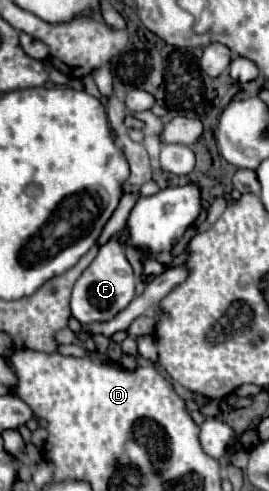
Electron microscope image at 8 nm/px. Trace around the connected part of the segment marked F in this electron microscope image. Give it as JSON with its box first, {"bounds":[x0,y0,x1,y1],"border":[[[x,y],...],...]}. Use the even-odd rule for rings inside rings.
{"bounds":[70,237,134,325],"border":[[[112,237],[104,247],[100,247],[98,257],[74,283],[70,299],[72,317],[76,317],[84,325],[94,321],[110,321],[132,299],[134,299],[134,271],[124,255],[124,247],[118,243],[118,237]]]}

